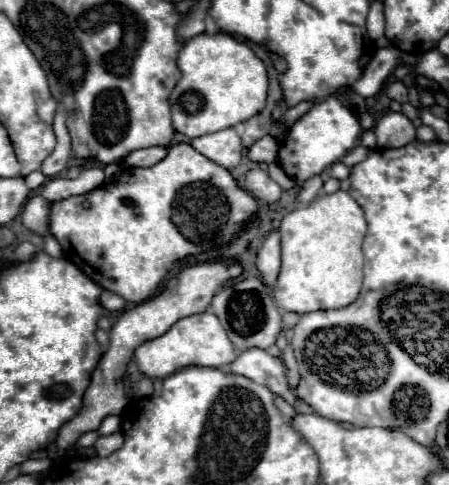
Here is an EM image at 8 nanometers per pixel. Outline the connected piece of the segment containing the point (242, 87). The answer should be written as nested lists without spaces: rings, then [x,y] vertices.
[[[199,34],[185,42],[177,66],[181,80],[177,82],[169,104],[173,128],[187,138],[199,138],[217,130],[231,128],[259,114],[265,108],[267,98],[267,70],[265,64],[253,54],[253,50],[231,34]]]

